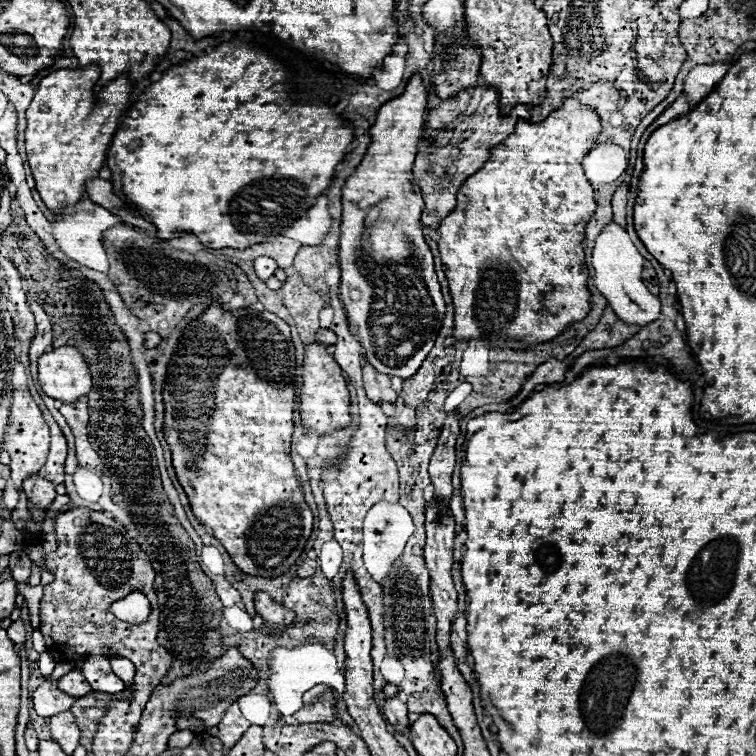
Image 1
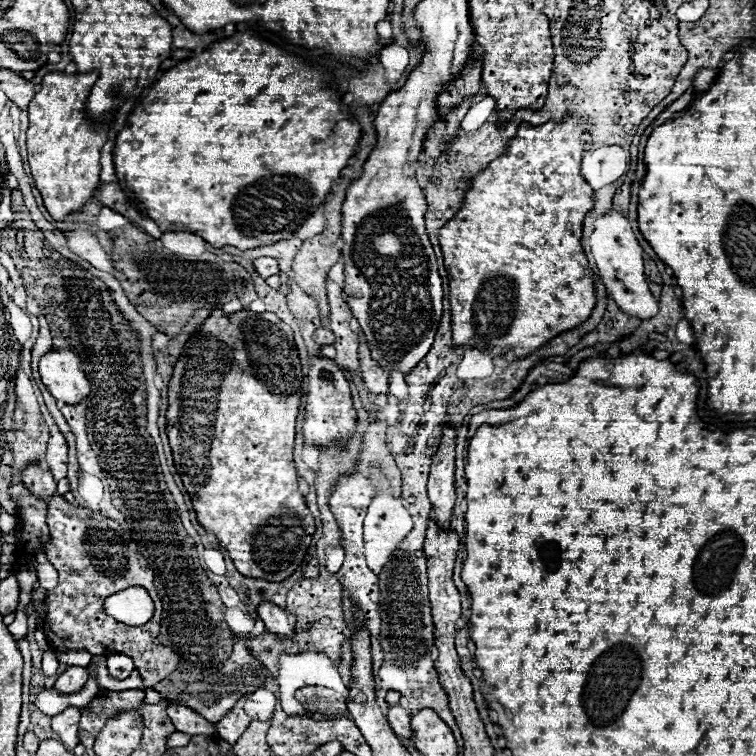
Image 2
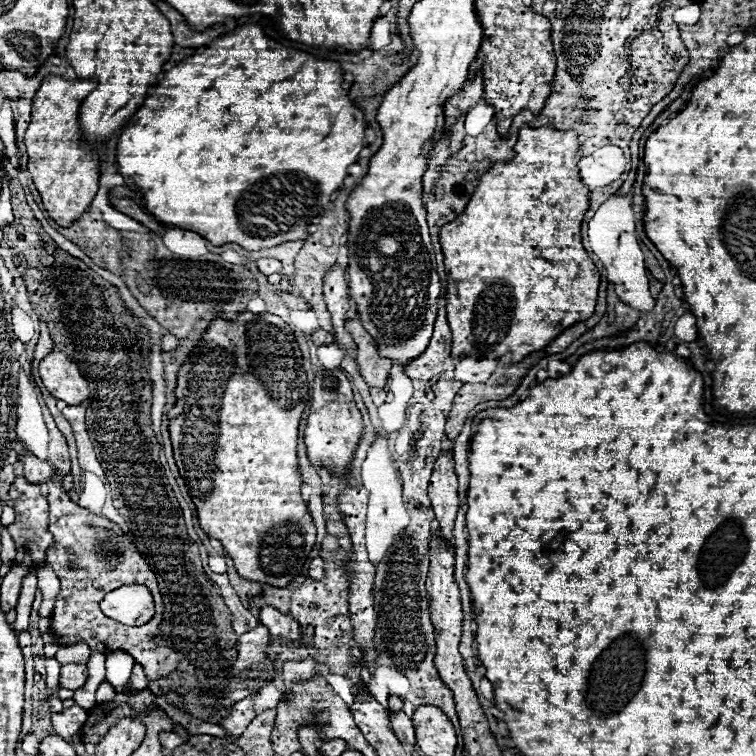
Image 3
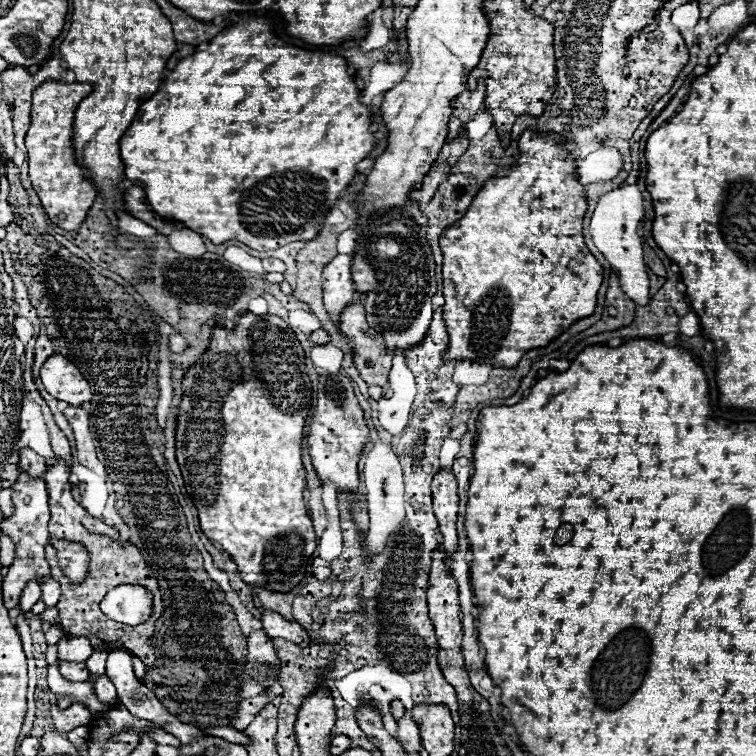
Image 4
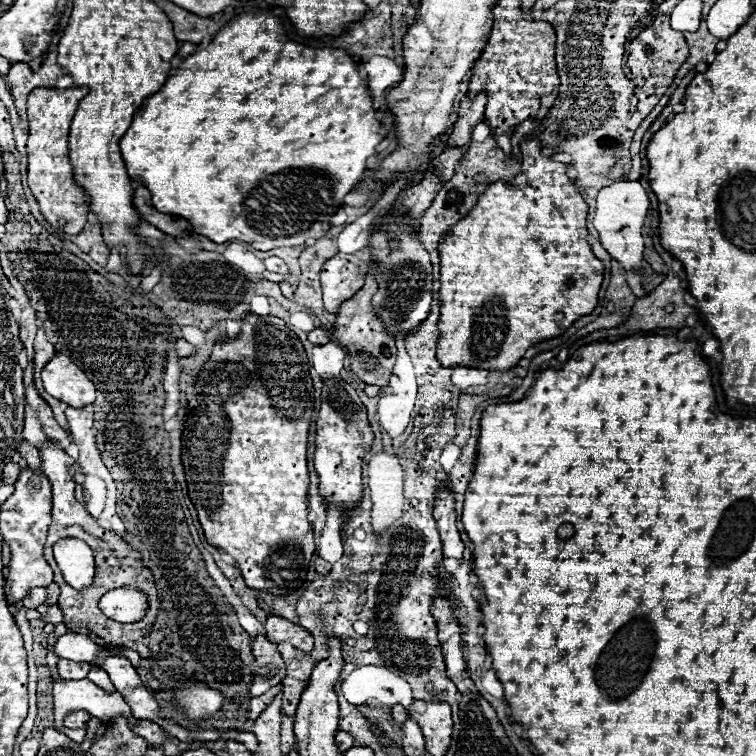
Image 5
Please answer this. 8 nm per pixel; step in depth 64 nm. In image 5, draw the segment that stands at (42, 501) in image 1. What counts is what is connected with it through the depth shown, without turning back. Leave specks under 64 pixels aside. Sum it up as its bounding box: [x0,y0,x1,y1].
[18,442,40,470]

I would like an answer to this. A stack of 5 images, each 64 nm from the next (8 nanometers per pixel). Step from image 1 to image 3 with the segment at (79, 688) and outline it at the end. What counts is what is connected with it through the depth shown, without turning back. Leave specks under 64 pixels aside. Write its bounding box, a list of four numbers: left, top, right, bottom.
[60,664,88,690]

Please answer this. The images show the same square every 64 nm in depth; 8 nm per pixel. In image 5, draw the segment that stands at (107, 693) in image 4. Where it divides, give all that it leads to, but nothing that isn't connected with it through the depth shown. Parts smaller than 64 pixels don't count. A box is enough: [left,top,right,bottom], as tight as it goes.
[88,668,114,692]

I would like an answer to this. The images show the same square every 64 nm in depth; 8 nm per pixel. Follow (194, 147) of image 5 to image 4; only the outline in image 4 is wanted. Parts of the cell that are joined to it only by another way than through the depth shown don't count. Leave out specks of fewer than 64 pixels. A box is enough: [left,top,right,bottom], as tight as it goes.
[120,13,376,252]

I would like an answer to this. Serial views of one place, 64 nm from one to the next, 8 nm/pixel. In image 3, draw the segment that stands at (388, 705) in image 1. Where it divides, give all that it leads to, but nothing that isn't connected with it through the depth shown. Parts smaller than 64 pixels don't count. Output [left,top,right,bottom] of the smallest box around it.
[392,712,416,748]

